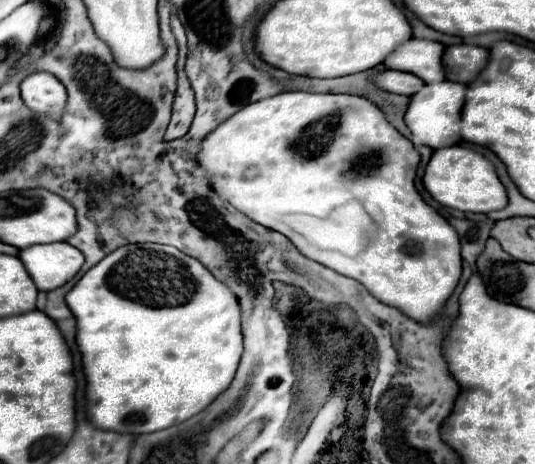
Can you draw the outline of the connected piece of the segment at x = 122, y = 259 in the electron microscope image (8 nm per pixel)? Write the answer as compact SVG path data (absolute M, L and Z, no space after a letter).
M133 243L119 247L111 255L107 255L103 261L99 261L95 267L91 267L67 293L65 297L67 307L77 319L77 347L83 357L83 373L87 379L85 387L85 411L87 419L93 427L99 427L103 431L115 431L115 433L129 433L129 435L141 435L141 433L153 433L167 429L171 425L179 425L187 421L189 417L201 413L217 395L221 395L229 383L235 377L241 353L243 353L243 337L241 337L241 311L235 295L229 291L227 285L217 281L197 259L181 253L179 249L171 245L157 245L157 243Z

